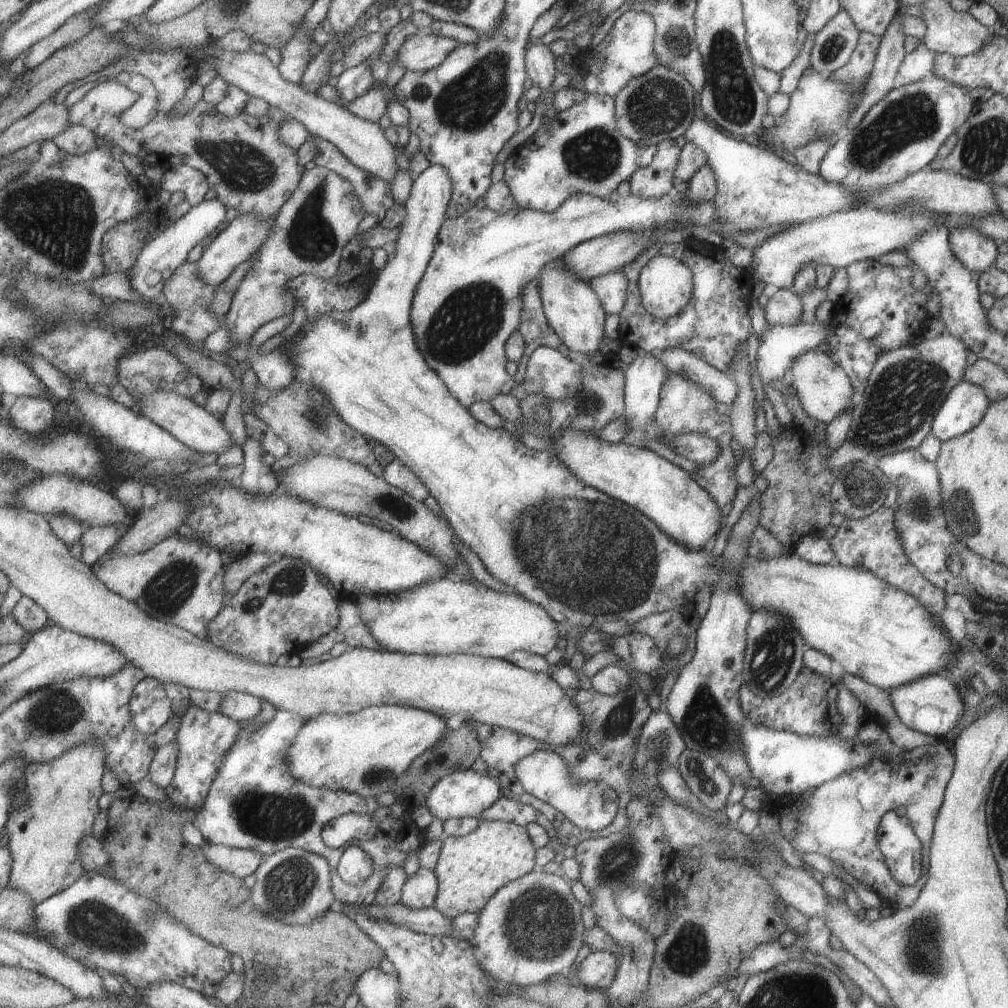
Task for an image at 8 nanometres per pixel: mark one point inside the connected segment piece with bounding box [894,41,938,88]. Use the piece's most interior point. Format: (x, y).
(920, 63)

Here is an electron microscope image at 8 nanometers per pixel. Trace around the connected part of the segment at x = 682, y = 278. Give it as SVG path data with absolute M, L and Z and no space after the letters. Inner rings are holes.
M658 255L641 270L640 289L642 306L658 319L668 319L686 310L693 295L693 272L678 257Z

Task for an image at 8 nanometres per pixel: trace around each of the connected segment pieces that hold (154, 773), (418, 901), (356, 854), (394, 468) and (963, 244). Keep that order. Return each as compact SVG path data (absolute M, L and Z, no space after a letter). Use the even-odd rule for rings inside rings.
M176 741L175 743L170 743L162 747L153 762L150 778L164 790L172 786L176 778L180 755L181 744L179 741Z
M421 867L406 883L403 899L413 909L431 909L437 906L441 882L435 870Z
M348 846L342 857L340 866L342 878L353 885L366 883L374 874L374 858L362 846Z
M396 457L386 468L385 477L388 482L402 488L418 498L418 500L426 500L430 498L431 490L425 483L423 478L413 469L410 468L400 457Z
M970 225L952 229L949 232L949 243L959 260L968 269L978 271L980 274L984 269L989 269L999 255L998 241Z

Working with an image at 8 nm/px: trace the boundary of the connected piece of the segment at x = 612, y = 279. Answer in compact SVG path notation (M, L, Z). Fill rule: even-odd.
M618 270L593 278L591 286L601 298L602 306L609 315L618 315L627 301L628 279Z

